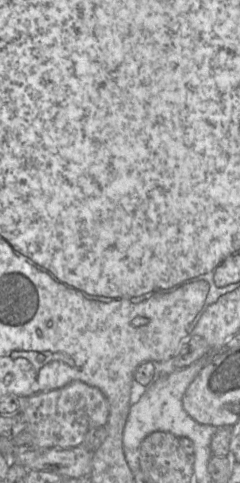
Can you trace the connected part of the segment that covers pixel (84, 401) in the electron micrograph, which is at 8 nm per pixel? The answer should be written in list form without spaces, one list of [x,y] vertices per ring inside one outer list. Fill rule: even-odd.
[[[73,381],[62,388],[21,398],[25,432],[32,437],[33,449],[69,449],[81,445],[86,434],[99,426],[106,426],[109,405],[105,395],[96,387]]]

